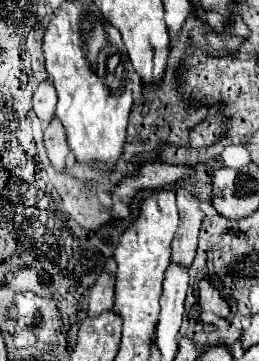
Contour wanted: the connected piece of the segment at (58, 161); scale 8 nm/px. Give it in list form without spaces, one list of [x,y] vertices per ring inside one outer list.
[[[53,118],[49,122],[49,126],[45,128],[45,148],[47,148],[51,164],[57,170],[65,170],[65,158],[67,158],[69,146],[67,146],[65,128],[63,128],[63,124],[57,118]]]

